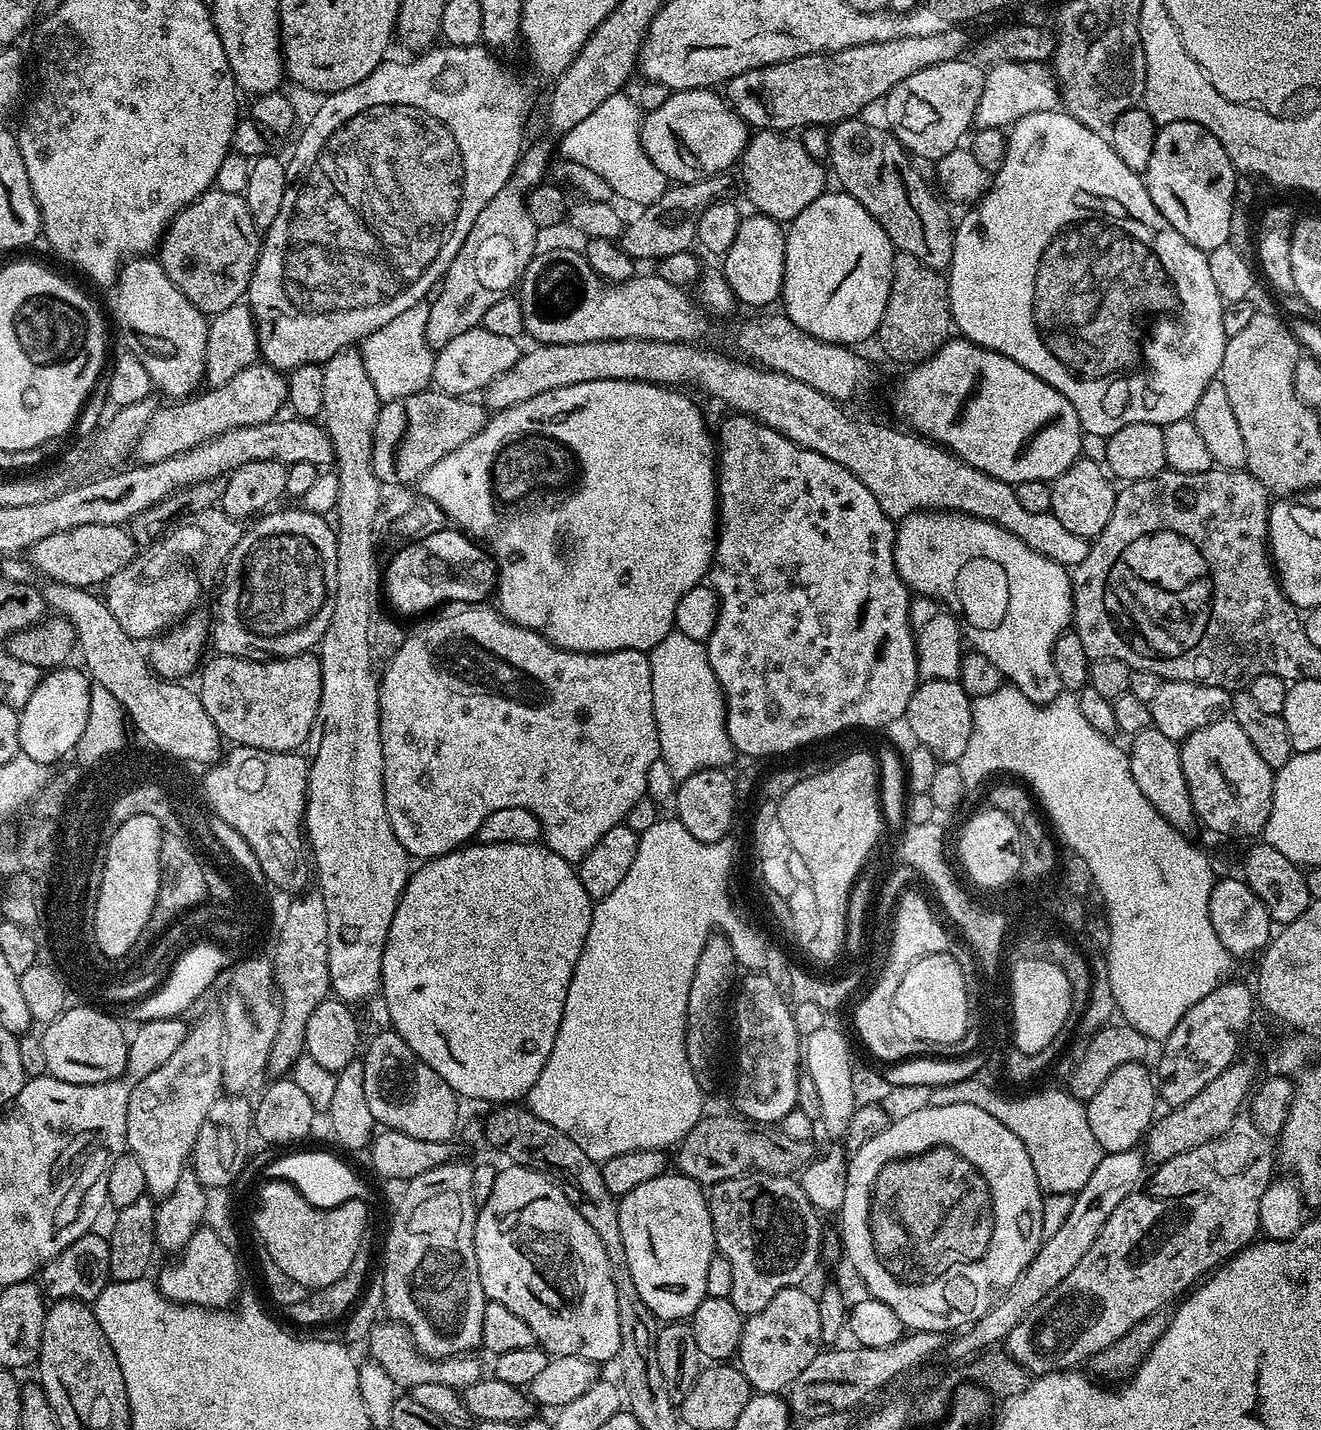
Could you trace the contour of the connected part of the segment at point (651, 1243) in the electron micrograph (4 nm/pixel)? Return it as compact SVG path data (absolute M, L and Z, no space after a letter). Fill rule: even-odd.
M665 1174L634 1186L630 1194L619 1197L622 1246L626 1246L626 1262L630 1262L630 1274L634 1274L634 1286L642 1294L642 1302L661 1321L684 1322L708 1295L706 1269L712 1257L717 1255L716 1235L708 1209L705 1189L691 1178L681 1174Z

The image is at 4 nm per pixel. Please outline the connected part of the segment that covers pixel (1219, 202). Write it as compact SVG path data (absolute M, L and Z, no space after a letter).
M1170 122L1157 127L1154 154L1150 154L1150 166L1142 173L1142 179L1162 218L1166 218L1166 222L1170 222L1170 226L1174 226L1174 230L1178 230L1178 234L1186 238L1186 242L1207 253L1228 242L1238 170L1230 162L1226 150L1222 150L1218 138L1214 138L1214 134L1198 126L1198 122Z

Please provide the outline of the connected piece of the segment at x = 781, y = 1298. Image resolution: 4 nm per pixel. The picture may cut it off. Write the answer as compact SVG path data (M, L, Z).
M800 1286L778 1290L766 1310L758 1310L758 1314L744 1321L738 1367L757 1393L780 1394L791 1388L798 1374L802 1374L822 1350L817 1297L804 1290Z

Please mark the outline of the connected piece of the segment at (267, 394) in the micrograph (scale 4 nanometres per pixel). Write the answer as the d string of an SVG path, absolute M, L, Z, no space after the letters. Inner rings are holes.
M257 362L239 371L225 385L220 385L217 388L209 387L206 393L202 396L200 395L185 399L183 402L169 403L172 404L169 408L164 408L164 406L157 407L147 426L142 430L141 436L137 438L134 447L134 456L135 458L137 456L137 461L140 464L162 462L168 458L174 458L186 450L197 448L202 442L212 440L215 436L220 436L224 432L229 432L242 426L258 426L277 419L281 415L280 407L283 409L288 399L288 382L277 369L271 368L263 362Z

